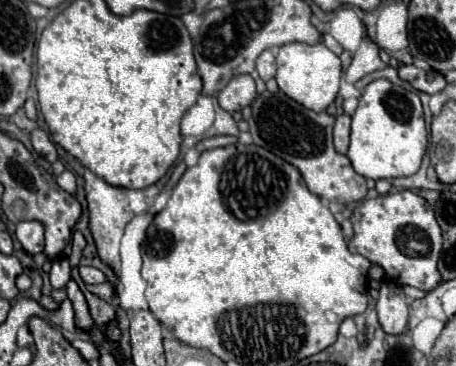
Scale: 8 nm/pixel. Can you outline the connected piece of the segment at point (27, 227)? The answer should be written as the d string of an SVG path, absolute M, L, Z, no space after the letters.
M21 221L17 223L17 239L25 247L27 253L37 255L45 247L45 229L39 221Z

